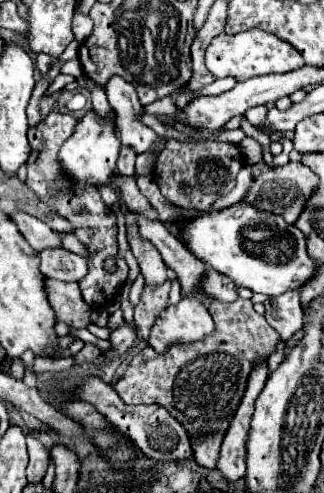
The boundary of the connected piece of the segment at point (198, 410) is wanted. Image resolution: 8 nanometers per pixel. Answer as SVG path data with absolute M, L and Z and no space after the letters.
M242 298L233 303L214 300L208 308L216 325L214 333L200 341L174 345L162 355L154 353L152 347L146 347L132 359L124 377L114 385L124 403L158 403L166 407L186 427L194 459L202 467L216 467L224 433L242 399L248 373L262 355L266 357L274 351L280 339L264 315L258 315L253 306L251 300Z

